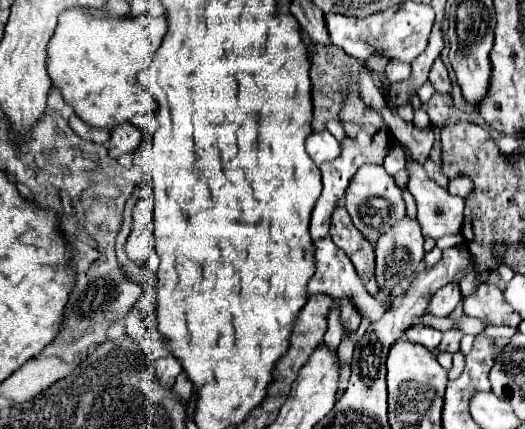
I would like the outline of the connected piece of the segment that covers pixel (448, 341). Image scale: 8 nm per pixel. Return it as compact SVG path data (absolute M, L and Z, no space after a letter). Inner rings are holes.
M450 329L450 331L446 331L444 333L444 337L442 337L442 343L440 343L440 347L438 347L438 351L450 351L450 353L456 353L458 349L460 349L460 339L462 339L462 331L460 329Z

